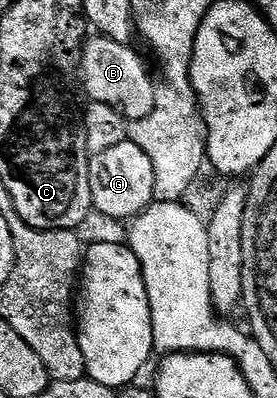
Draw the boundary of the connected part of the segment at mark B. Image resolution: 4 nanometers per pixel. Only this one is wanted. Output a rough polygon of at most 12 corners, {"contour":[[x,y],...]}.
{"contour":[[82,44],[80,87],[128,121],[154,91],[133,46]]}

